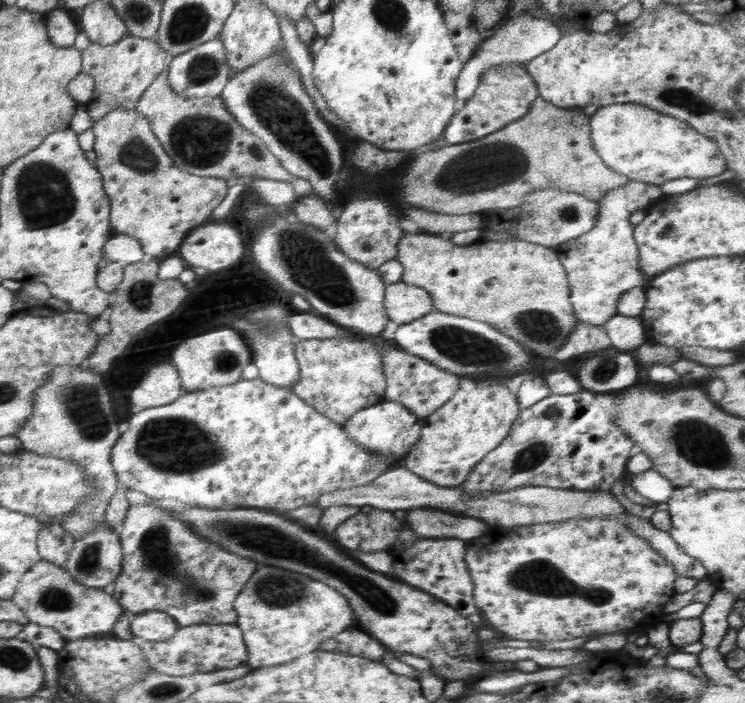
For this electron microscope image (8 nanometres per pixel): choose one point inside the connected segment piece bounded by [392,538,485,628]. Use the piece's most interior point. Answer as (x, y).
(436, 566)

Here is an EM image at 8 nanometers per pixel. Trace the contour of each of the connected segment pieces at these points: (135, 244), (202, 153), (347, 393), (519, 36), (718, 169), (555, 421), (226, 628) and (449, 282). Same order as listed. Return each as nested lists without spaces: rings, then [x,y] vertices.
[[[117,234],[102,247],[102,257],[108,260],[108,263],[116,262],[125,267],[142,261],[146,256],[142,253],[142,245],[137,238],[127,234]]]
[[[168,56],[164,70],[142,93],[135,110],[148,119],[150,130],[180,170],[227,181],[237,181],[244,176],[288,182],[298,179],[280,164],[258,136],[242,128],[233,114],[227,111],[220,95],[203,98],[178,96],[167,79],[172,58]]]
[[[340,337],[303,340],[295,346],[295,357],[300,374],[293,392],[334,422],[345,423],[359,410],[385,400],[382,355],[370,341]]]
[[[527,12],[506,21],[491,37],[488,37],[478,46],[470,60],[467,60],[467,63],[462,67],[455,82],[455,97],[458,100],[468,100],[475,93],[482,74],[491,66],[503,63],[528,62],[554,48],[563,38],[563,35],[564,32],[554,22],[535,18]]]
[[[641,103],[601,106],[591,116],[590,138],[594,150],[612,170],[643,183],[660,186],[675,178],[708,178],[718,175],[726,168],[726,159],[713,139],[706,138],[682,119],[652,110]]]
[[[582,389],[574,394],[550,394],[546,398],[540,400],[536,404],[529,406],[528,408],[521,409],[519,417],[514,420],[509,433],[506,438],[502,440],[501,444],[490,451],[474,468],[470,471],[469,477],[459,486],[463,492],[467,494],[477,494],[477,492],[504,492],[505,490],[512,490],[520,486],[544,486],[548,488],[570,488],[576,490],[597,490],[598,492],[606,492],[611,490],[612,485],[617,478],[627,475],[625,464],[629,461],[629,458],[635,453],[636,446],[633,440],[630,440],[625,431],[613,424],[617,417],[617,406],[615,406],[615,400],[613,397],[608,396],[606,393],[596,393]]]
[[[197,624],[178,627],[172,638],[163,641],[145,640],[141,646],[147,665],[170,676],[190,676],[218,669],[230,669],[247,662],[242,631],[230,624]]]
[[[421,230],[417,233],[403,231],[396,260],[403,266],[401,281],[428,291],[435,311],[493,326],[502,334],[517,339],[535,356],[548,358],[555,355],[575,327],[566,272],[550,247],[518,239],[514,239],[514,242],[490,242],[481,239],[467,246],[455,246],[451,239],[441,239],[434,233]]]

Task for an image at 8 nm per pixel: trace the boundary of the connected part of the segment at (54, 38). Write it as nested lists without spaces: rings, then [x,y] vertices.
[[[54,9],[47,18],[48,39],[56,47],[74,46],[76,35],[80,31],[78,19],[71,10]]]

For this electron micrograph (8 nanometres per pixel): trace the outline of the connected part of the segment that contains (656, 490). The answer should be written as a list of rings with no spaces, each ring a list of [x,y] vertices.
[[[652,468],[632,474],[630,486],[636,494],[652,500],[659,506],[666,504],[675,489],[675,486],[667,478]]]

